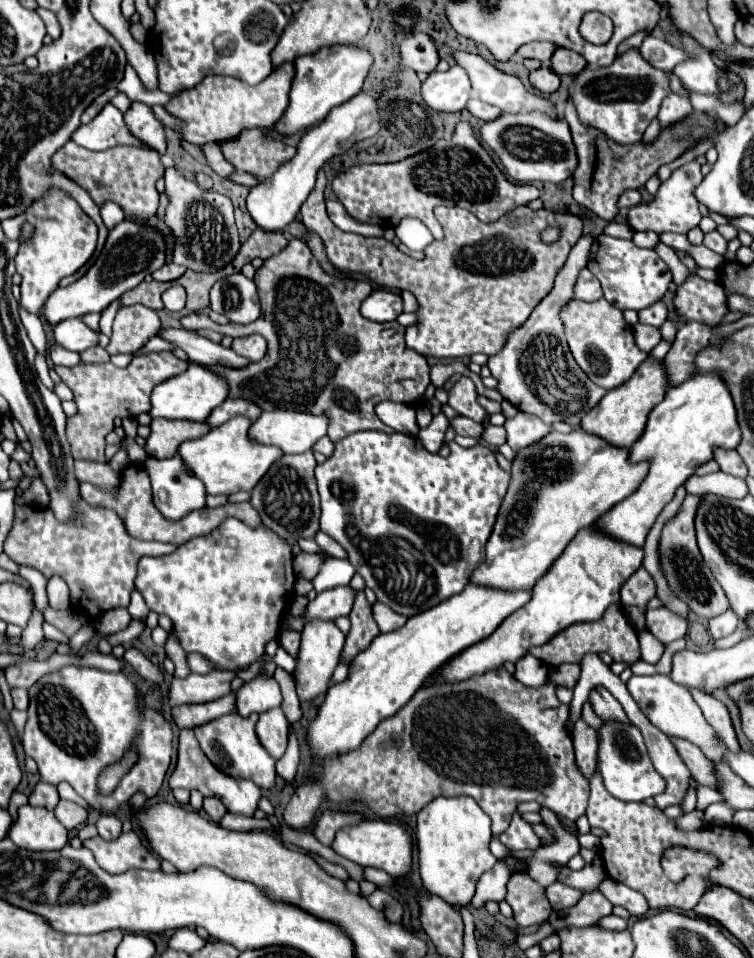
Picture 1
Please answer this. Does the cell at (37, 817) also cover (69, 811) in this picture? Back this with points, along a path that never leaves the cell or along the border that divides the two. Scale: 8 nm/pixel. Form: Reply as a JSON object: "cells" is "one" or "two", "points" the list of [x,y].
{"cells":"two","points":[[54,811],[57,820],[59,820],[59,822],[61,822],[61,824],[63,824],[63,826],[67,828],[67,830],[70,833]]}

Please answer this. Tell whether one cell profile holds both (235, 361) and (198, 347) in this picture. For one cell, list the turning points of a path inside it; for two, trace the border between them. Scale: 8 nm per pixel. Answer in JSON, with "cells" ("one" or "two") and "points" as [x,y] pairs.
{"cells":"one","points":[[217,354]]}

